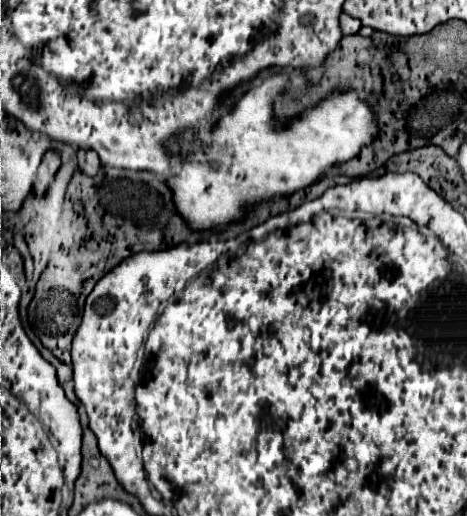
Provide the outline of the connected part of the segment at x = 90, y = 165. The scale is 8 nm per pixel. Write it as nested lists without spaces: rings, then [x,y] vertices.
[[[78,151],[78,165],[80,165],[80,171],[88,177],[96,177],[96,173],[102,167],[100,159],[92,151]]]

